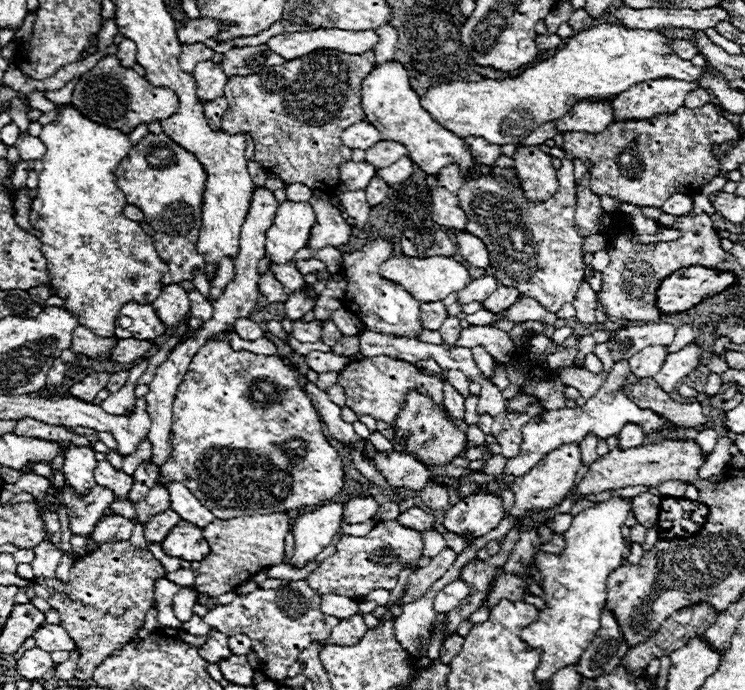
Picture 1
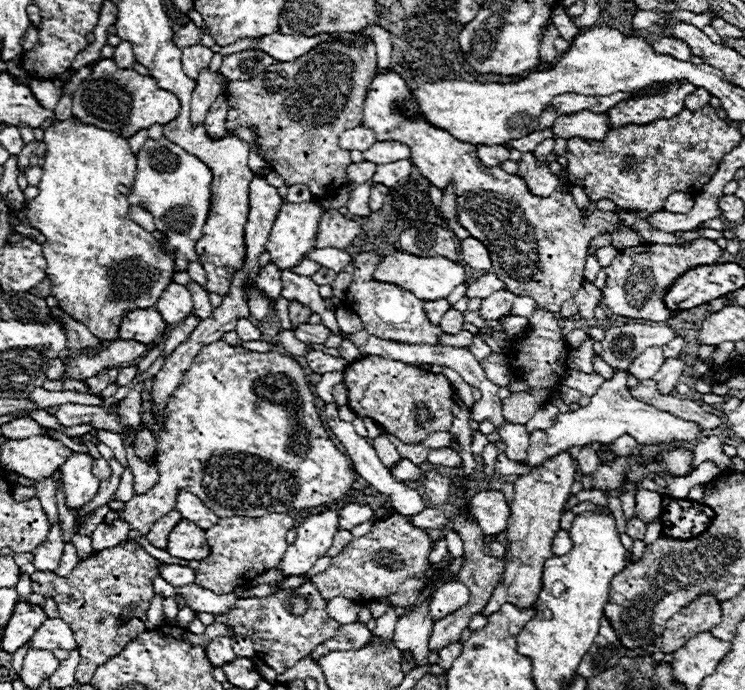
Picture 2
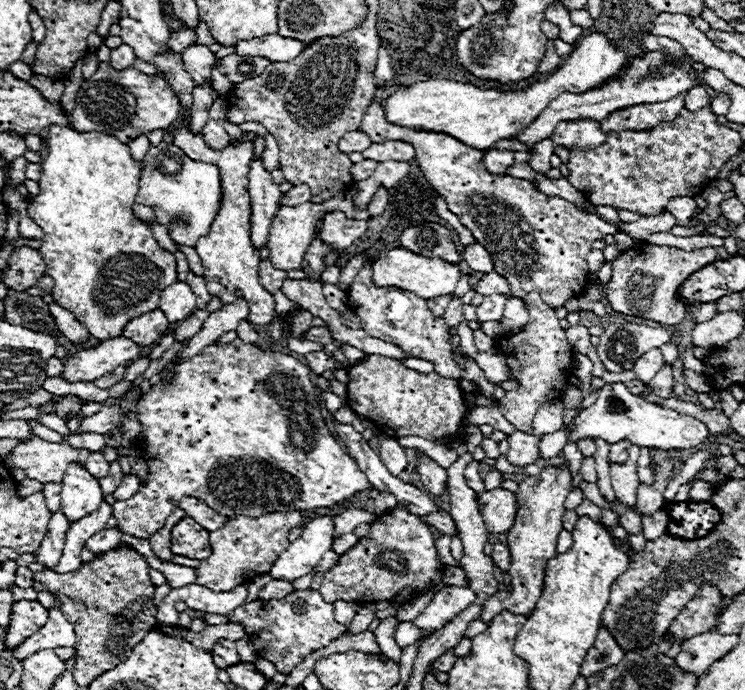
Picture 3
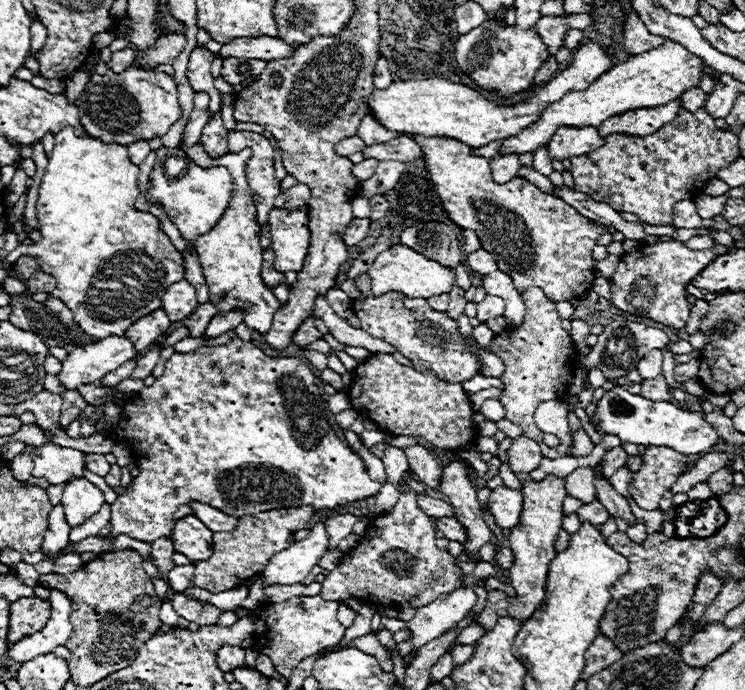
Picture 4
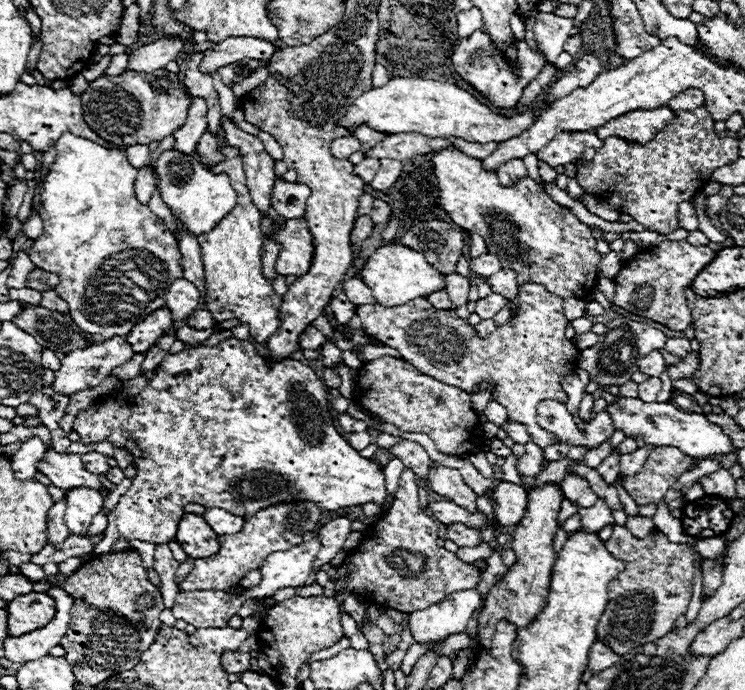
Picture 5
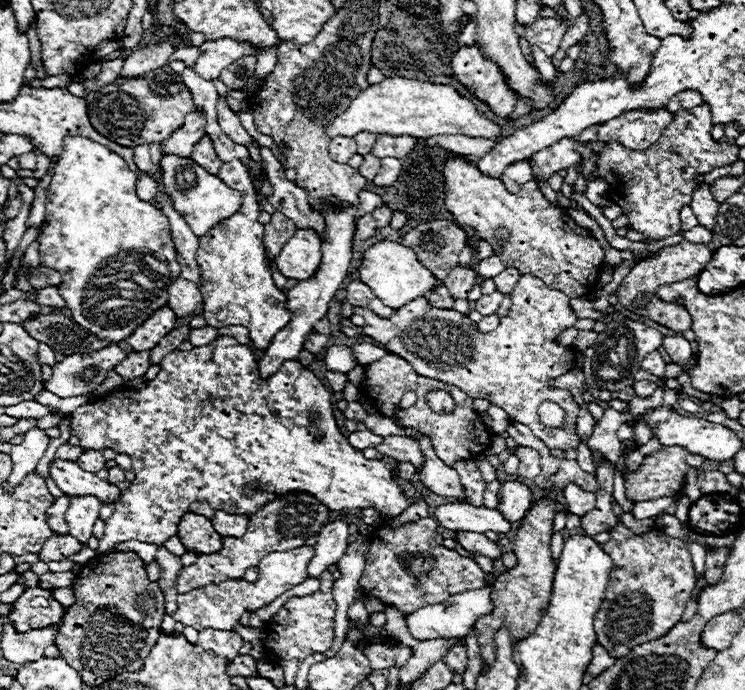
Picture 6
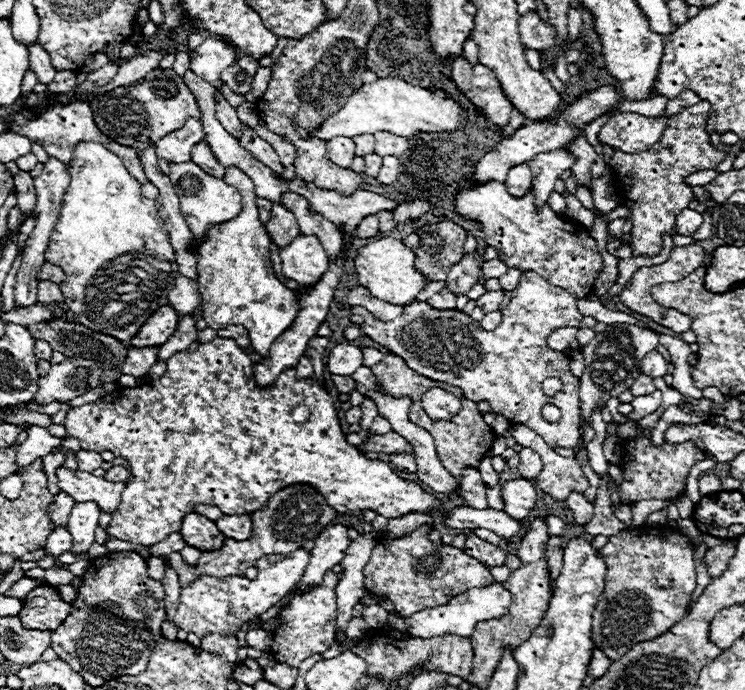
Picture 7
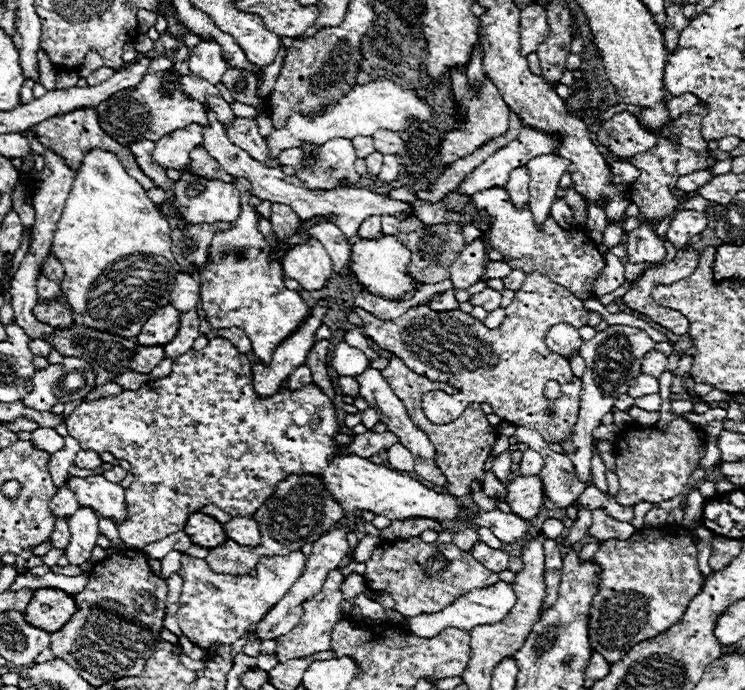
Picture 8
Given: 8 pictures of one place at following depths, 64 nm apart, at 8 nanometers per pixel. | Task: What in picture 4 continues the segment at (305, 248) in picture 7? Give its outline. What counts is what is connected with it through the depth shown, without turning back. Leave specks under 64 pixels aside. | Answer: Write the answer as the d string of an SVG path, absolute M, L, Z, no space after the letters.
M306 206L296 212L284 212L274 208L268 216L274 268L278 272L300 272L310 246L310 228Z

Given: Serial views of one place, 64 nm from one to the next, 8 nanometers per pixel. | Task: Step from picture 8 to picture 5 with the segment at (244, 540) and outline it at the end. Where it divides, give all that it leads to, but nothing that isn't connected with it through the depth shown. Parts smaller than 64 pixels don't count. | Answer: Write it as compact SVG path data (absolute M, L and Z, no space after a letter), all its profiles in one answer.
M208 508L204 520L208 520L216 534L238 534L240 528L244 526L242 516L234 516L230 512L224 512L222 508Z

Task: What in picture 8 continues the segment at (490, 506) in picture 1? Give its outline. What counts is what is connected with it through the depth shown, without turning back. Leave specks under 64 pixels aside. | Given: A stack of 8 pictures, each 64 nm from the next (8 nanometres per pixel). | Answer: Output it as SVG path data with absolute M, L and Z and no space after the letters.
M518 476L508 486L508 506L512 512L524 516L524 520L532 520L538 516L544 502L544 486L540 476Z

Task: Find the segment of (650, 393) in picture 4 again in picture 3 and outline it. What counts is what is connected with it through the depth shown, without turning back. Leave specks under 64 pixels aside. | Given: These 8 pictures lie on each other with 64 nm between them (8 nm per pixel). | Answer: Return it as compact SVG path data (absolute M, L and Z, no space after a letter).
M664 366L646 386L652 388L652 394L654 394L654 396L658 396L658 398L668 398L668 396L672 396L672 384L674 384L672 368Z

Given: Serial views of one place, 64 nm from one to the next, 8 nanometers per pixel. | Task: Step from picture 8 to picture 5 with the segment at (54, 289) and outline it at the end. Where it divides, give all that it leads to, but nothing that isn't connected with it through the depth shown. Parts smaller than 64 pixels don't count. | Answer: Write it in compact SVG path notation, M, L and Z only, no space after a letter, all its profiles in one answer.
M46 290L46 292L42 292L40 306L44 306L44 308L52 308L54 312L64 312L64 314L68 314L68 304L66 304L54 290Z

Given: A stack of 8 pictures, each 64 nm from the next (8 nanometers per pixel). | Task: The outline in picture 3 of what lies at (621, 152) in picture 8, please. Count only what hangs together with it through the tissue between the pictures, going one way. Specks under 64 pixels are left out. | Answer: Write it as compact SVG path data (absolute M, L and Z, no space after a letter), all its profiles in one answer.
M686 92L674 96L664 104L638 104L632 108L624 108L620 112L612 112L608 120L600 122L600 128L606 134L620 130L636 130L636 132L652 130L660 122L670 122L680 114L680 110L684 108L684 96Z

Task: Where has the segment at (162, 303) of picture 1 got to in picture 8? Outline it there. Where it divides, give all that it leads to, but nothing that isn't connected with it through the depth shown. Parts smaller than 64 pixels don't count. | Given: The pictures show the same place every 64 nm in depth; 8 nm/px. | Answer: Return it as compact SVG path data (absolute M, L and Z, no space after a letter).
M178 272L174 288L170 292L170 304L176 304L176 308L180 308L180 312L188 312L188 310L196 308L198 302L200 302L200 284L198 284L198 280L190 274Z

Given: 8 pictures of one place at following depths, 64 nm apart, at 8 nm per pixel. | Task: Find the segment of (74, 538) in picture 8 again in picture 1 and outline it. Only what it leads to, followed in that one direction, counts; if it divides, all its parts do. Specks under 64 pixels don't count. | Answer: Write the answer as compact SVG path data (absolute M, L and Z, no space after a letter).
M70 446L64 454L64 476L66 484L80 496L88 496L88 490L96 486L94 468L96 468L96 452L84 446Z

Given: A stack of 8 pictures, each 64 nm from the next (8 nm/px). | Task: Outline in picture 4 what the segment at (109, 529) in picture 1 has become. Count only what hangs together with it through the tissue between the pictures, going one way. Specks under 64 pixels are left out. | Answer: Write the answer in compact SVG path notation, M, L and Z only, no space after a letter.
M90 536L90 538L84 538L76 544L66 546L66 554L70 554L70 552L76 552L76 554L84 554L84 552L102 554L102 552L110 552L110 550L112 550L112 540L96 538L96 536Z

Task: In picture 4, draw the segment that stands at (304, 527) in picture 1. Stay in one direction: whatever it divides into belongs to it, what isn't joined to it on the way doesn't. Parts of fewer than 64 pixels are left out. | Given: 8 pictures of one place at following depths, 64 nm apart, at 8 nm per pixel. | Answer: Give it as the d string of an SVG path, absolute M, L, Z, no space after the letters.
M320 522L314 528L310 528L308 538L298 540L296 544L274 554L268 560L262 572L264 586L300 584L308 576L308 572L318 564L326 546L328 546L326 528L324 528L324 522Z

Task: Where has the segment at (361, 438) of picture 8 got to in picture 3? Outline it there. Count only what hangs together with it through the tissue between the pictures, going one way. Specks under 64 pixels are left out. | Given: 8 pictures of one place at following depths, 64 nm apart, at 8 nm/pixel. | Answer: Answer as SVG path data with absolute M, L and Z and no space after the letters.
M418 450L420 458L416 462L416 472L420 476L420 482L424 484L424 488L430 494L444 494L446 492L446 470L442 466L438 466L432 458L428 458L422 450Z

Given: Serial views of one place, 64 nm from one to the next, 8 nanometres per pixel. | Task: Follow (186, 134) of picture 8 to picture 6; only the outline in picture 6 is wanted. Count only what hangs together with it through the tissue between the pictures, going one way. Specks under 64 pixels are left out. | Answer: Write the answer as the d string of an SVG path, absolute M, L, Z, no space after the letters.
M196 110L194 114L188 114L184 126L178 128L176 132L172 132L172 136L168 136L166 142L160 142L162 154L172 154L178 158L190 158L194 144L206 134L204 126L206 126L206 120L204 120L200 110Z

